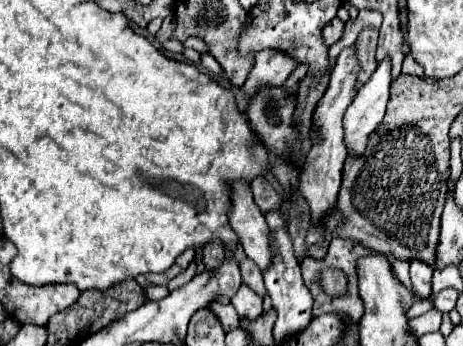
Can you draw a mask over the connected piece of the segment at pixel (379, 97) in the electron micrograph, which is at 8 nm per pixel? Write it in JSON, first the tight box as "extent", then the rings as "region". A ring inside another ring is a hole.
{"extent":[344,58,392,154],"region":[[[390,58],[378,62],[374,74],[364,86],[360,86],[358,96],[344,114],[344,142],[346,148],[356,154],[364,152],[370,132],[374,132],[384,118],[392,86],[390,68]]]}

